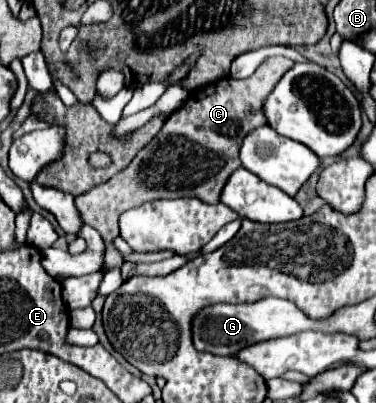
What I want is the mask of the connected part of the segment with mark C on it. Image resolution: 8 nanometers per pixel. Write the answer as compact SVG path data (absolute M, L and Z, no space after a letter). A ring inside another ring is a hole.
M272 56L266 58L260 68L246 80L234 80L234 78L222 78L220 82L214 82L212 86L204 86L204 90L190 92L188 100L180 110L176 110L168 120L164 122L158 136L144 148L136 158L130 162L130 168L118 172L108 182L92 188L88 194L82 194L76 198L76 208L80 210L84 222L100 232L106 244L106 256L104 256L104 268L120 268L124 264L124 256L114 246L114 240L120 236L118 230L118 218L122 212L140 206L142 202L150 198L184 198L184 196L196 196L208 204L218 204L222 188L228 182L228 176L242 166L240 162L240 146L246 134L256 130L258 126L268 124L264 114L264 100L274 90L274 86L280 82L284 72L288 72L294 66L292 60L284 56Z

